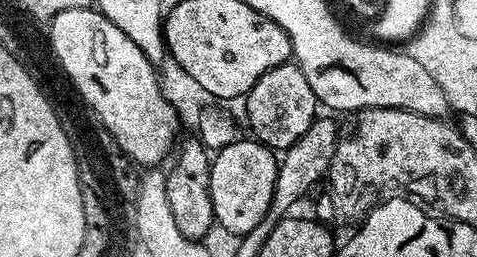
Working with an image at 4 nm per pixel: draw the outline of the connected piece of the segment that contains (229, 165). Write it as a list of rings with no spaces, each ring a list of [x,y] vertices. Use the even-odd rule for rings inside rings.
[[[238,139],[231,147],[216,150],[211,171],[211,203],[216,224],[238,235],[251,231],[267,215],[275,191],[279,157],[256,139]]]

